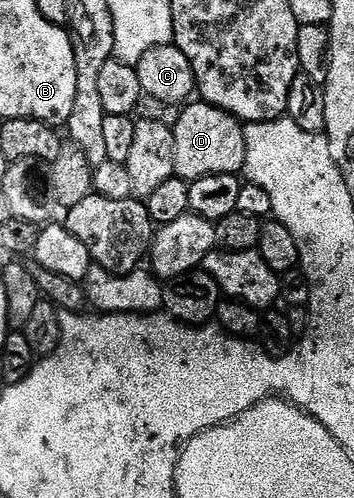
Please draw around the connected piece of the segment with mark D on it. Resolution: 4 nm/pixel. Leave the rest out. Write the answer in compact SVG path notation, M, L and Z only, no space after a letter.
M198 99L183 108L180 119L172 128L176 143L175 177L192 182L196 179L204 179L208 175L241 174L243 172L246 158L244 125L228 111Z

